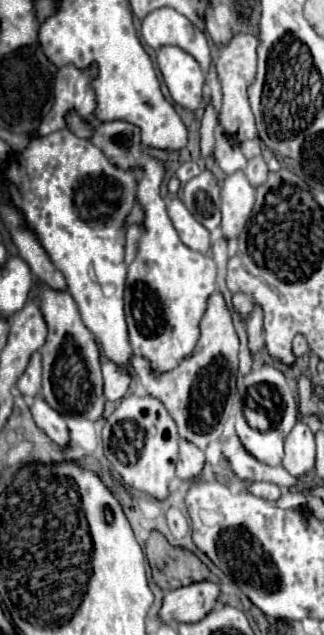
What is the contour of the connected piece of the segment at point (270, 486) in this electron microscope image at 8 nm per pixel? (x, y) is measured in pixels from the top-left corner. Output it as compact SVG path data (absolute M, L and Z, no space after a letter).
M250 483L250 485L246 485L246 491L250 491L256 497L268 499L268 501L276 501L282 495L280 487L274 483Z

